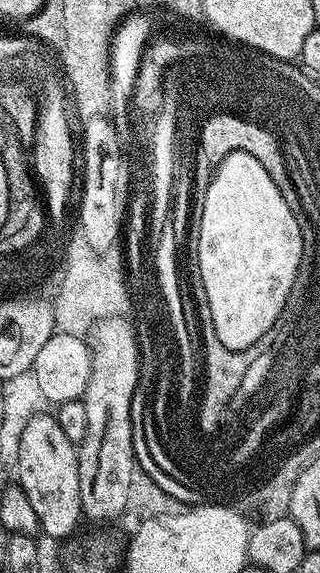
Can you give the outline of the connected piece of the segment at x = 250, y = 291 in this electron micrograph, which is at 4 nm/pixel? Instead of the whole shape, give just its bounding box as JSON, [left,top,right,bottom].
[195,152,301,350]

